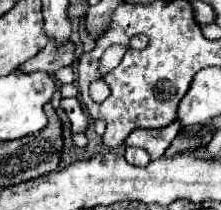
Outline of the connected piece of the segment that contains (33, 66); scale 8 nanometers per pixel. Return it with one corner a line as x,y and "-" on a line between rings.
68,40
60,50
56,48
55,42
49,41
40,54
30,58
30,62
24,62
22,66
18,66
18,72
30,74
30,72
44,70
48,74
54,74
62,66
72,64
72,60
74,60
74,52
72,50
75,50
75,43
72,40

